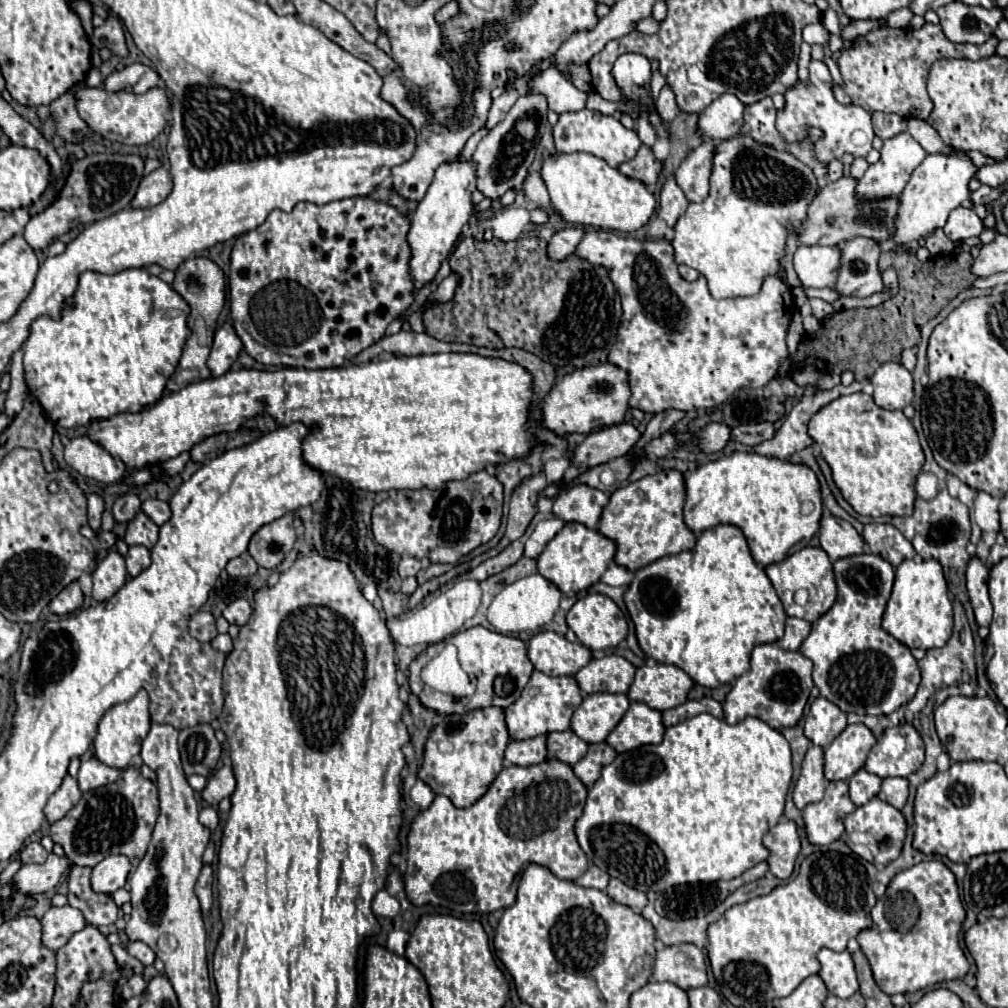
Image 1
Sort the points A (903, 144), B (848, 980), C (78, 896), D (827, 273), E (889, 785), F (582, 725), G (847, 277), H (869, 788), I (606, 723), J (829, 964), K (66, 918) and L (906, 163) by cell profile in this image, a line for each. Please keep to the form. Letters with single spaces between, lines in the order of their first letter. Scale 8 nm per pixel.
A L
B J
C
D
E
F I
G
H
K

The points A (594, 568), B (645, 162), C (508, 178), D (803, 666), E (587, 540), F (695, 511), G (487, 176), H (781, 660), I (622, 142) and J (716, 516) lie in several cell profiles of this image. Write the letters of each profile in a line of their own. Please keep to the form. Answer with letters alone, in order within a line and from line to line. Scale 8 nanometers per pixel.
A E
B
C G
D H
F J
I

